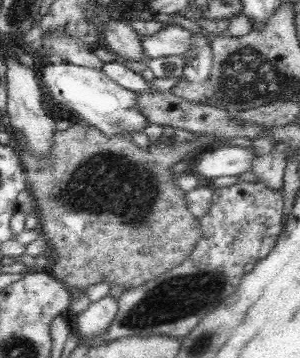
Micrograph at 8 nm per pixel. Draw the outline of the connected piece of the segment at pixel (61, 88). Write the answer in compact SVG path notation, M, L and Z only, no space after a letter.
M52 60L44 66L41 79L43 79L47 89L51 92L51 97L55 101L58 101L60 105L69 107L70 111L74 112L74 115L85 119L87 124L95 126L105 135L115 135L115 133L118 133L129 138L131 131L141 131L147 125L145 116L135 108L135 93L117 85L113 80L107 78L101 70Z

